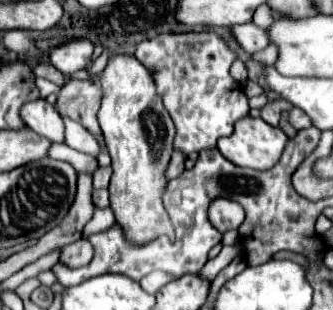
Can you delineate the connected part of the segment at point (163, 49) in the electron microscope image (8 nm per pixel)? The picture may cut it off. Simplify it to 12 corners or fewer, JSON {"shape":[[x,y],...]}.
{"shape":[[163,33],[151,71],[185,155],[249,115],[215,33]]}

